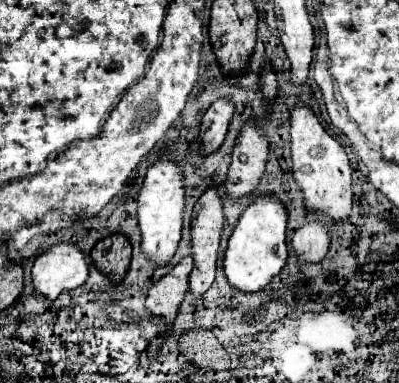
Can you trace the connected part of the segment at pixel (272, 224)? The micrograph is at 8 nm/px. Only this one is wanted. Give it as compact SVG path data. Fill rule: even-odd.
M263 195L255 203L251 203L243 217L239 219L225 249L223 271L229 285L241 293L257 293L269 287L271 279L283 271L289 257L285 245L285 231L287 213L281 201L277 201L273 195Z

